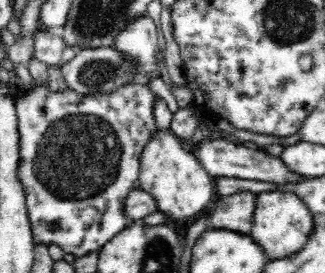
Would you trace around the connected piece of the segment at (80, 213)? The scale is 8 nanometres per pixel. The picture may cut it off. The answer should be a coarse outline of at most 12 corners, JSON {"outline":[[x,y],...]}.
{"outline":[[147,84],[16,100],[35,243],[81,257],[130,221],[158,134]]}

